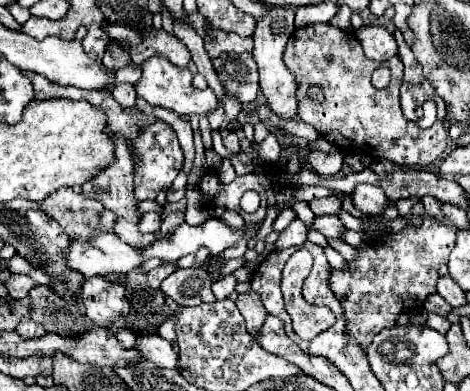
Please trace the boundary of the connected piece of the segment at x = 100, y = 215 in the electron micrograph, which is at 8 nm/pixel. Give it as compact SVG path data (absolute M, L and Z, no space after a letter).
M60 188L40 202L44 214L56 220L70 240L92 240L102 232L112 232L114 214L98 200L86 198L76 188Z

